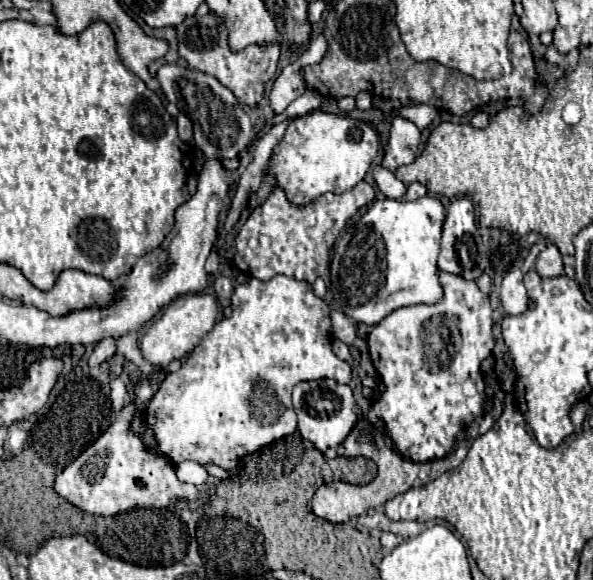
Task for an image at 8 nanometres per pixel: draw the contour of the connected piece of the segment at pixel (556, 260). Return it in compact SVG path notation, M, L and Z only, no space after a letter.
M548 242L546 248L538 254L536 272L542 274L542 276L560 276L560 274L564 274L562 254L558 252L558 248L552 242Z

